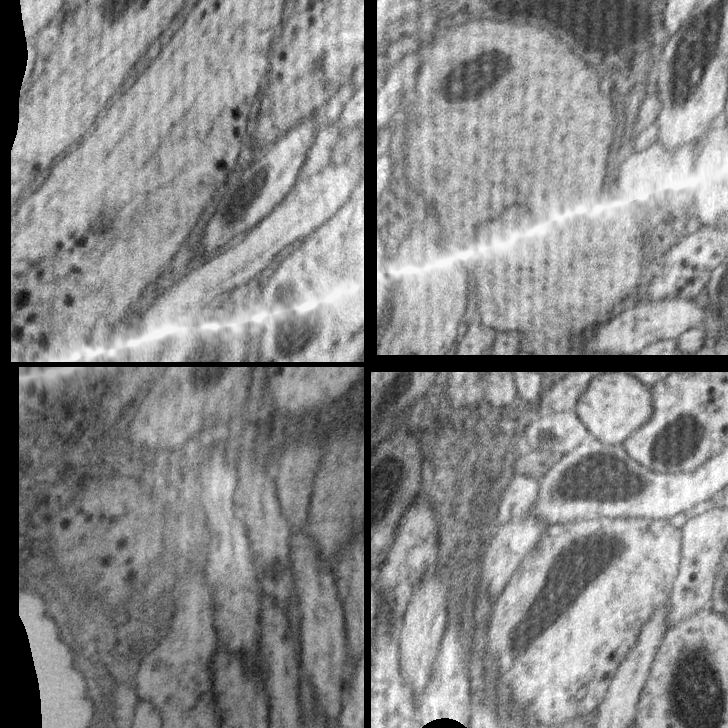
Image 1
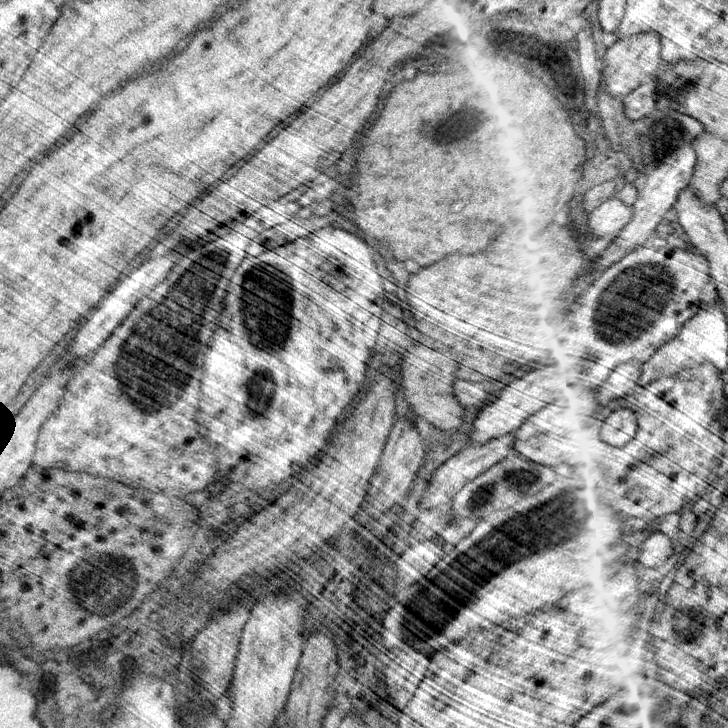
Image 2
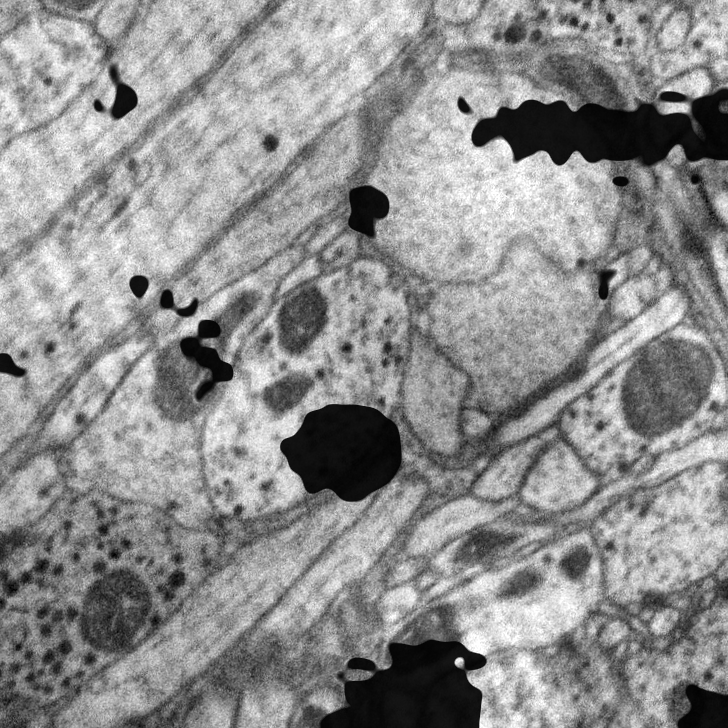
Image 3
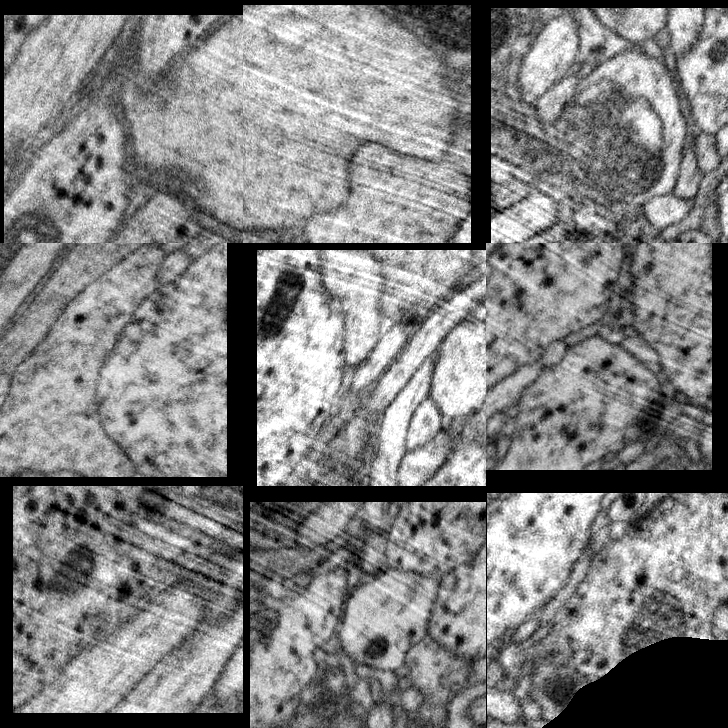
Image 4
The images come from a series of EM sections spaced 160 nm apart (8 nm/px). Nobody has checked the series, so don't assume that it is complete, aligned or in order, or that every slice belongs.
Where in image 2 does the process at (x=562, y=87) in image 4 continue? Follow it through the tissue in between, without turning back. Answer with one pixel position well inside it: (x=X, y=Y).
(x=669, y=157)

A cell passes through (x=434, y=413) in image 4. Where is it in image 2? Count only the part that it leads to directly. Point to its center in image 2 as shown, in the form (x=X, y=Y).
(x=525, y=396)

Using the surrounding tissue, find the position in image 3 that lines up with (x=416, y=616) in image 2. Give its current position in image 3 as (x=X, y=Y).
(x=435, y=628)

